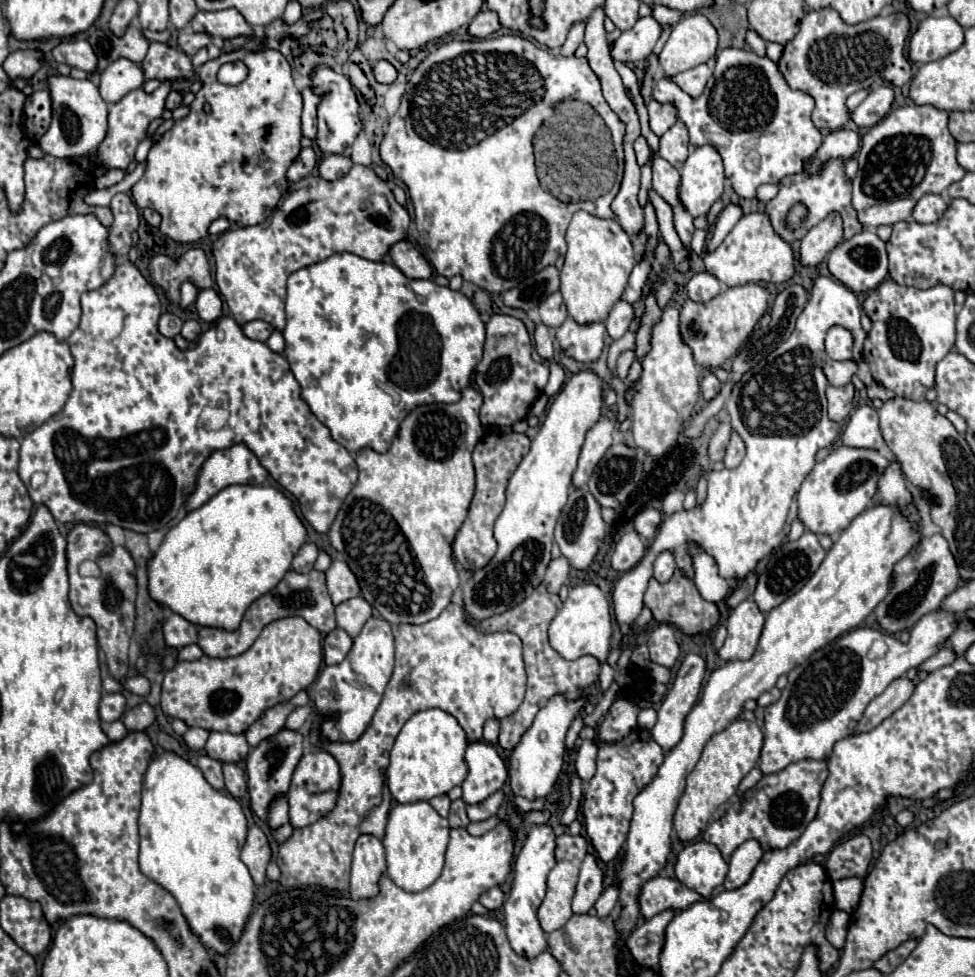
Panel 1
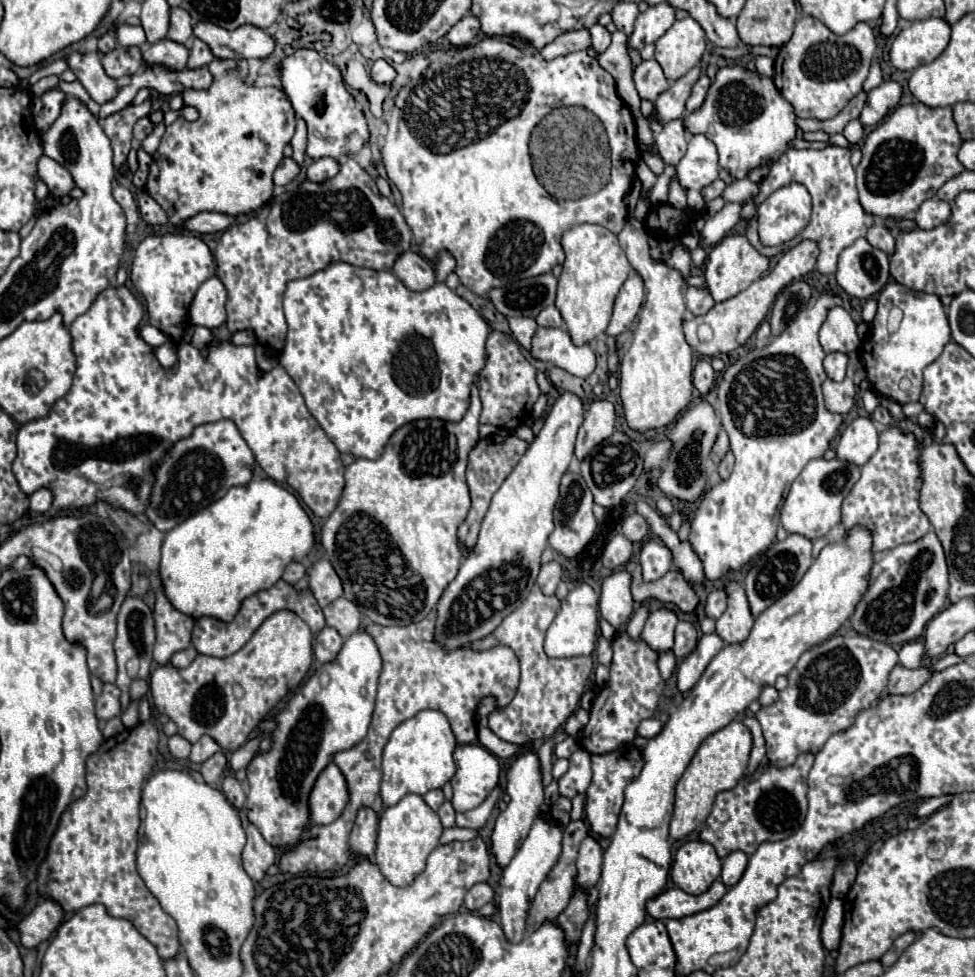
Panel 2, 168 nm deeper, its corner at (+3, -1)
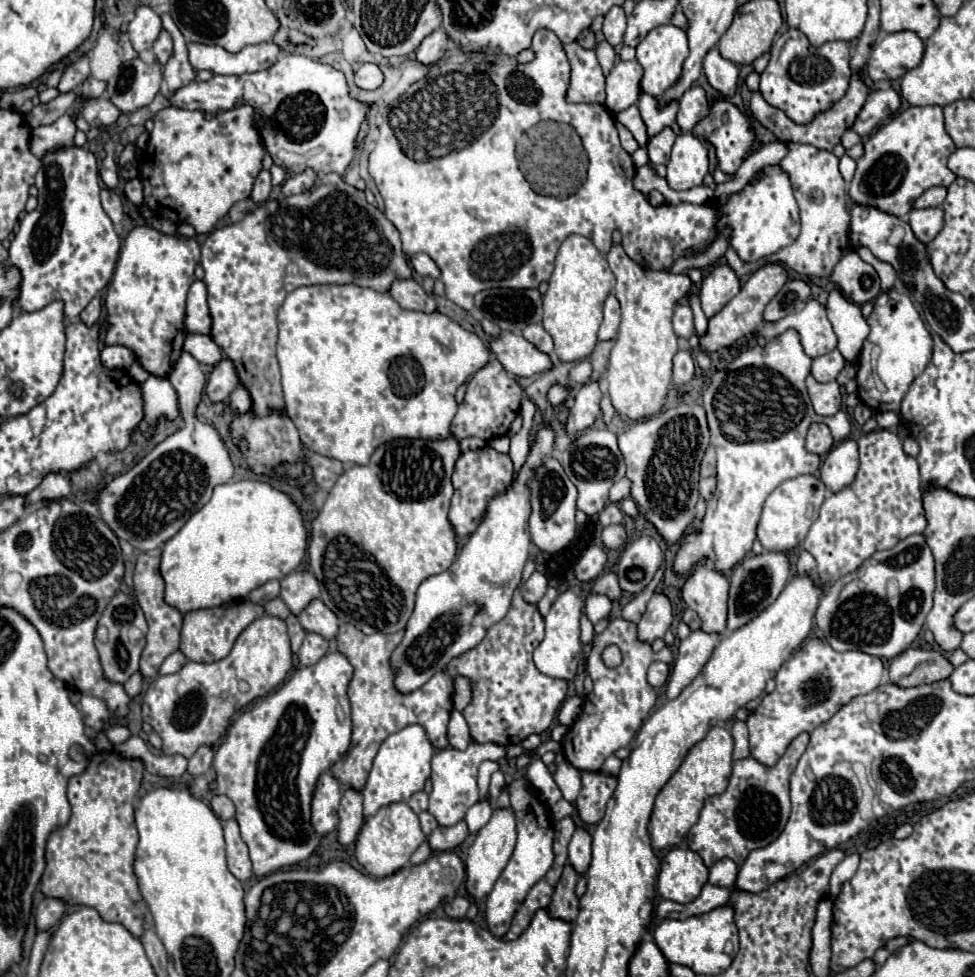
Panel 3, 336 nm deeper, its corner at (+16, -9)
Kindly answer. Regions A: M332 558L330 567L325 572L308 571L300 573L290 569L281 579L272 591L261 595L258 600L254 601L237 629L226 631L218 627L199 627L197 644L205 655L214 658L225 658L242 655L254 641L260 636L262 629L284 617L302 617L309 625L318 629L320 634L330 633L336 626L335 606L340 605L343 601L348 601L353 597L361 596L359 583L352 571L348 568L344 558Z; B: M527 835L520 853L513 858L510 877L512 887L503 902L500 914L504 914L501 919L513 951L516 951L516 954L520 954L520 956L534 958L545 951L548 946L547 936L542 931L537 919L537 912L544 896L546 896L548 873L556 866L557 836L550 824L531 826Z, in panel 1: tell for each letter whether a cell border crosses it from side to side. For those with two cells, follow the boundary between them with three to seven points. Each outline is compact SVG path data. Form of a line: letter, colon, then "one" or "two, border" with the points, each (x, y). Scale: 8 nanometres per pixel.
A: two, border (324, 572), (325, 587), (334, 606)
B: one

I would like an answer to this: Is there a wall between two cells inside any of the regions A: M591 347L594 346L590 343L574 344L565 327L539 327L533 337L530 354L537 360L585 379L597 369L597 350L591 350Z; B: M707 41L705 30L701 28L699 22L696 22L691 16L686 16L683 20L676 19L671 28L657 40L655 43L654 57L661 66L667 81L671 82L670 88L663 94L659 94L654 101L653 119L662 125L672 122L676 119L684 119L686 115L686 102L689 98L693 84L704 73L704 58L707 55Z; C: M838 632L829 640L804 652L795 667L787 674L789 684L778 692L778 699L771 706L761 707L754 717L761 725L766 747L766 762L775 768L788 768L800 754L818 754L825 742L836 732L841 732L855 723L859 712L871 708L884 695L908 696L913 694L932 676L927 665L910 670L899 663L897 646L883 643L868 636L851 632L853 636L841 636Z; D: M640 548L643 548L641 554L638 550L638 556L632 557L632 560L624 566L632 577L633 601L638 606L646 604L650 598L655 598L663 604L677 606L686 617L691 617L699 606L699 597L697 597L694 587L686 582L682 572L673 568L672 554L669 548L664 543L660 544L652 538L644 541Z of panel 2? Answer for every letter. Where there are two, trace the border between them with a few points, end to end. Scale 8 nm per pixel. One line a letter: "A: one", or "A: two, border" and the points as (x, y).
A: one
B: two, border (701, 65), (689, 69), (682, 76), (671, 82)
C: two, border (899, 663), (888, 674), (885, 693)
D: two, border (638, 556), (642, 578), (646, 581), (657, 579), (672, 568)

